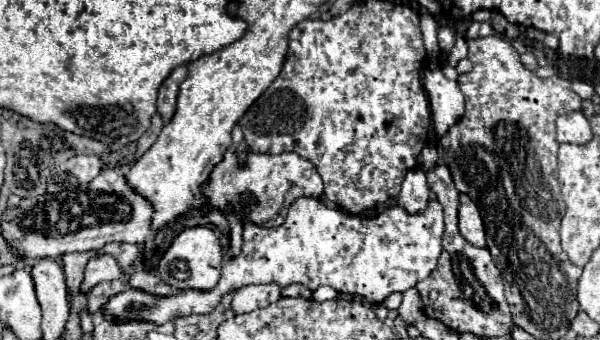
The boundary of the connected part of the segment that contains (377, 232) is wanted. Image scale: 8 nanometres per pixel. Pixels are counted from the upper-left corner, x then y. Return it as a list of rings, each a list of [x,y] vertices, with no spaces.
[[[298,198],[290,206],[288,216],[280,228],[268,230],[268,228],[260,228],[256,224],[246,224],[244,226],[244,246],[242,246],[242,252],[238,258],[230,258],[226,254],[228,236],[220,236],[220,242],[224,248],[224,266],[222,266],[220,282],[212,290],[208,290],[208,292],[180,290],[176,296],[160,298],[160,296],[154,296],[148,292],[128,288],[126,292],[116,294],[108,300],[108,304],[104,306],[104,314],[110,318],[116,318],[120,322],[146,320],[146,322],[154,322],[154,324],[164,324],[164,322],[174,320],[176,316],[184,316],[184,314],[210,314],[226,292],[248,286],[248,284],[268,284],[268,282],[276,282],[282,288],[288,284],[300,282],[310,290],[316,290],[320,286],[332,286],[340,294],[360,294],[370,304],[380,304],[392,292],[406,292],[408,288],[414,288],[418,280],[430,276],[430,272],[436,268],[440,252],[442,252],[442,232],[444,232],[444,220],[442,220],[442,206],[438,200],[432,200],[428,204],[428,208],[416,216],[408,214],[400,206],[392,206],[374,218],[364,218],[364,216],[346,214],[338,208],[328,208],[326,204],[322,204],[322,200]]]

